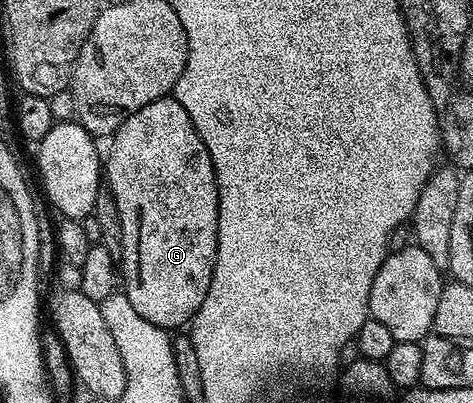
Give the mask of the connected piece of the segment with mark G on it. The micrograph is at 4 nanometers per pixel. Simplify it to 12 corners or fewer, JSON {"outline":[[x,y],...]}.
{"outline":[[171,96],[127,116],[103,178],[120,289],[180,331],[215,268],[211,156]]}

